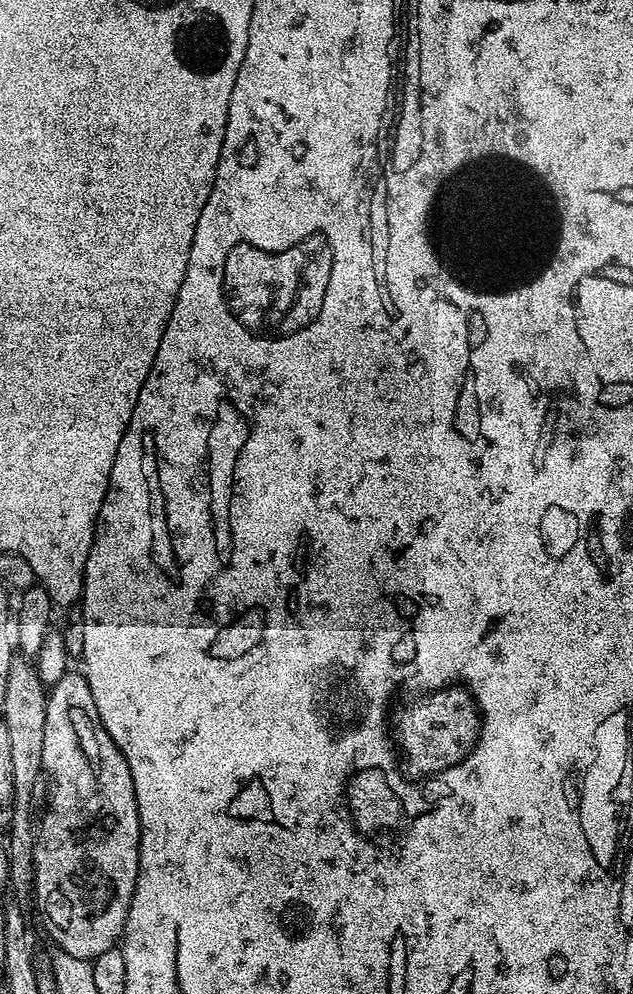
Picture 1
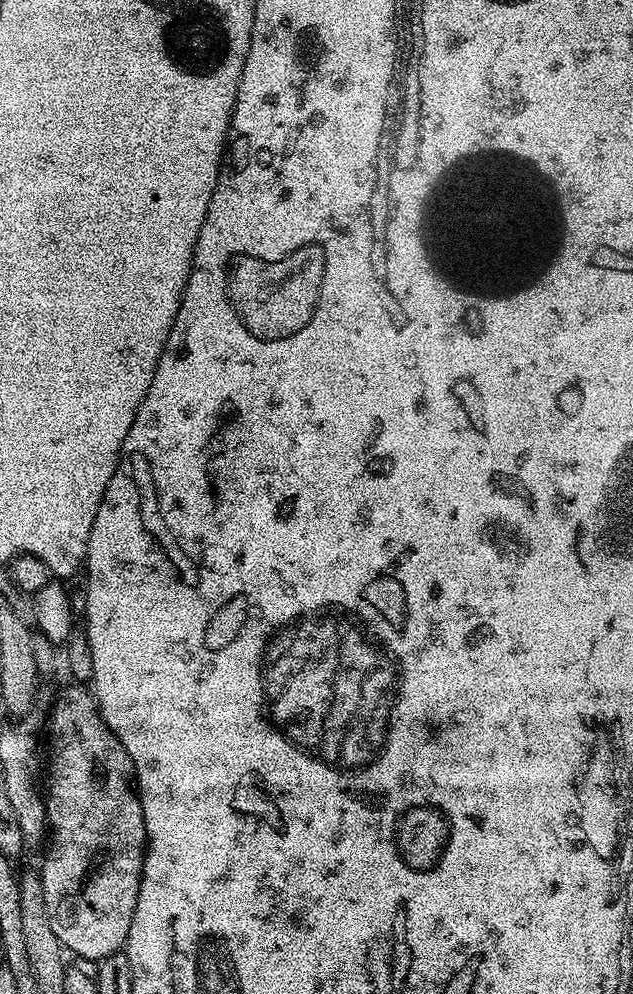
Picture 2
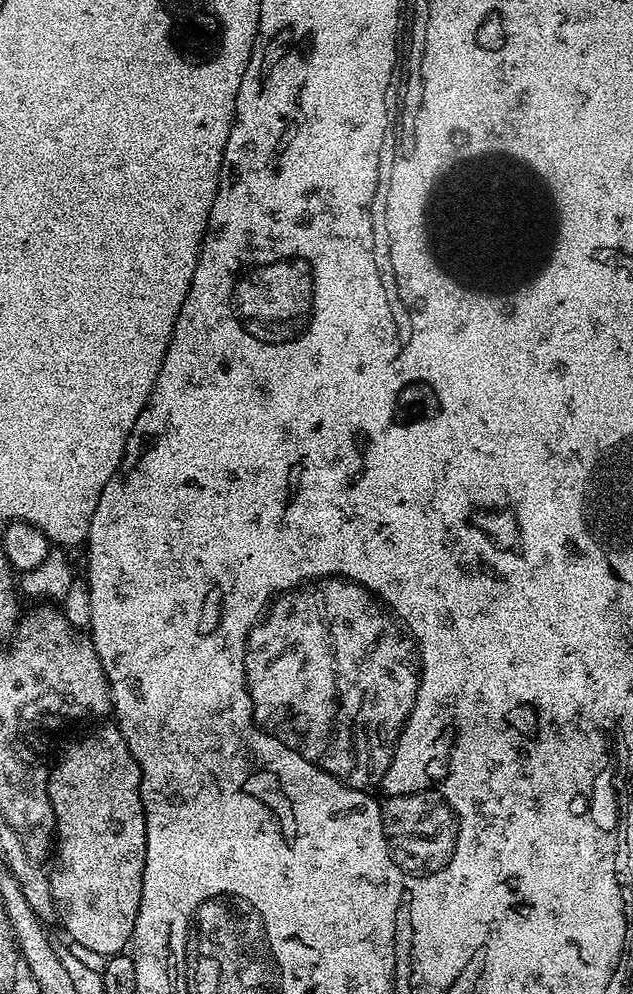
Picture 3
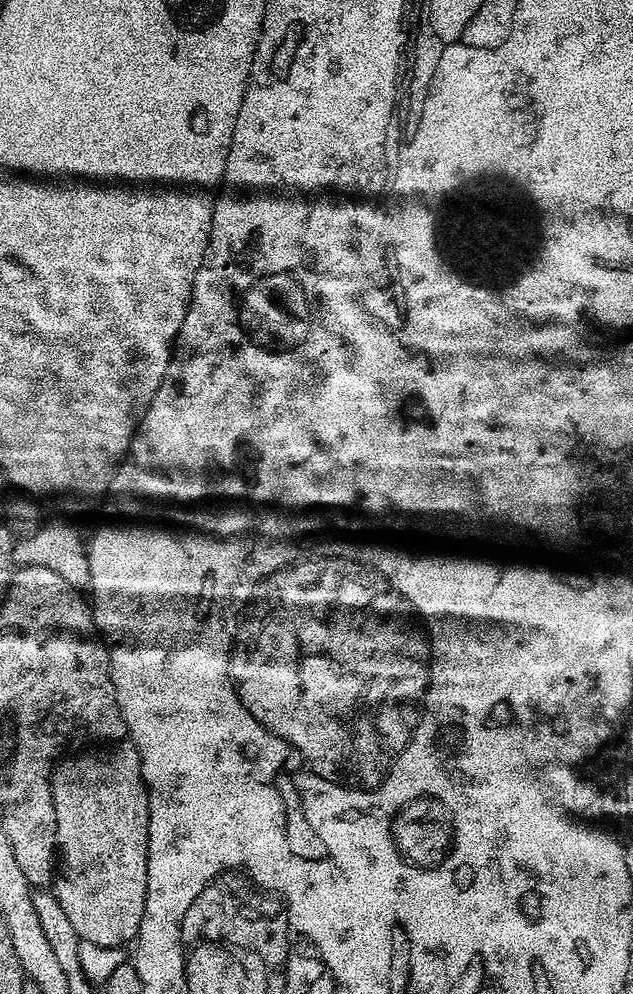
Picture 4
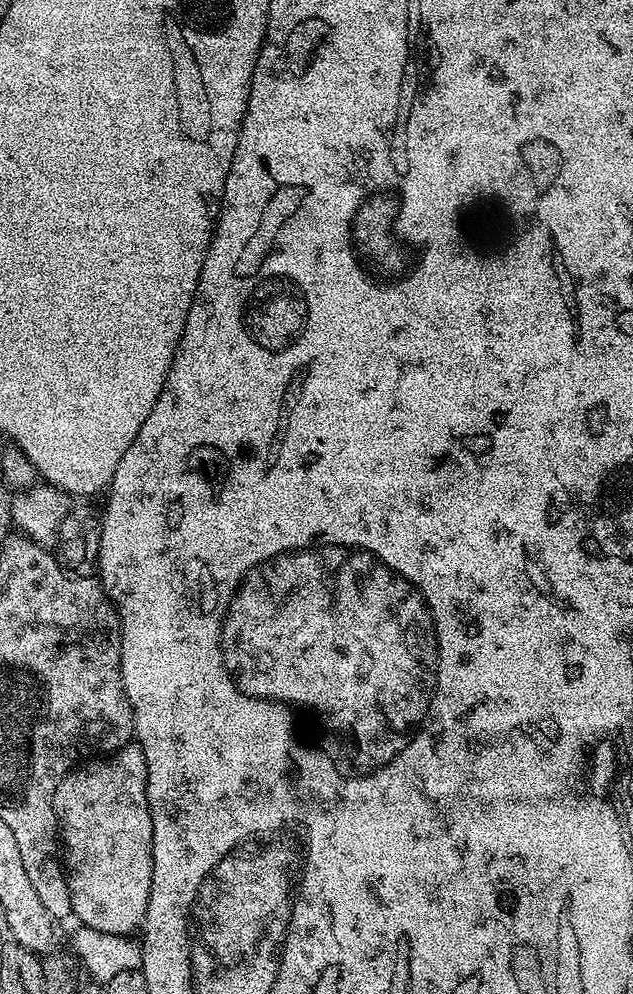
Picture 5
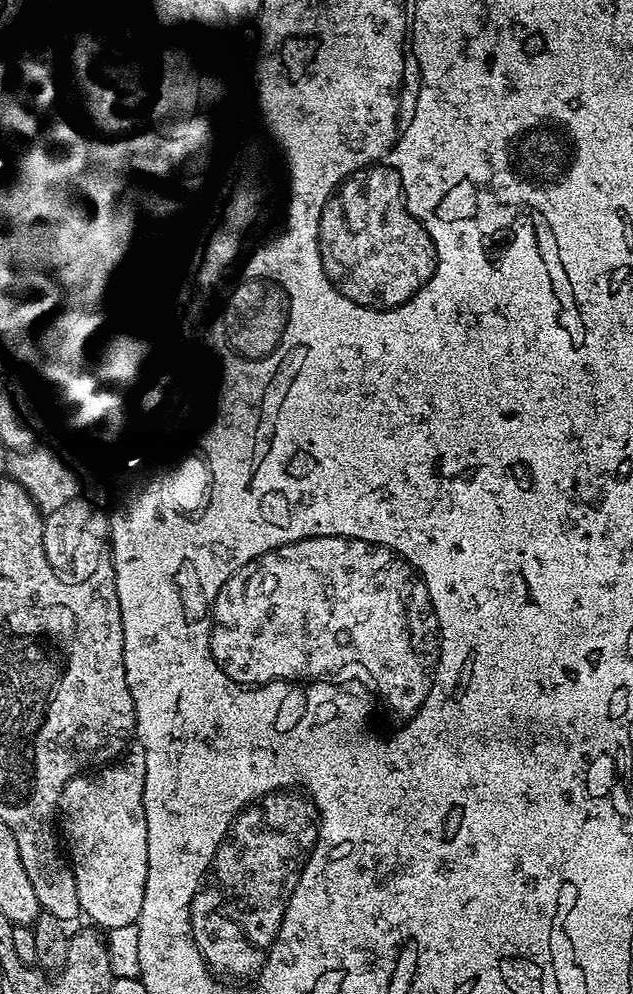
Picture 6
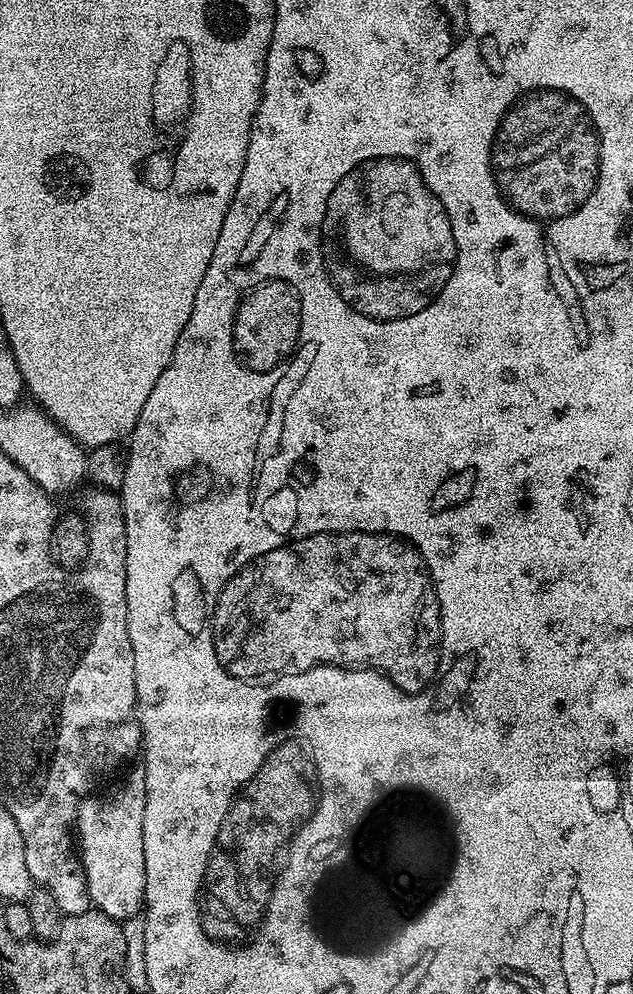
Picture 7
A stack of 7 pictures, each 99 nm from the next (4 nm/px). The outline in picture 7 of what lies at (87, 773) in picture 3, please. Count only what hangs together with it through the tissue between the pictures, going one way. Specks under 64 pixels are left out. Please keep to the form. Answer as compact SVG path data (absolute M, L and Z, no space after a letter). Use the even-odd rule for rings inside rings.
M136 766L136 769L113 792L104 792L101 796L96 795L85 796L76 807L74 836L78 841L80 866L84 870L88 897L92 899L92 908L123 922L131 916L141 915L144 907L146 854L142 850L142 818L146 814L146 770L142 766Z

